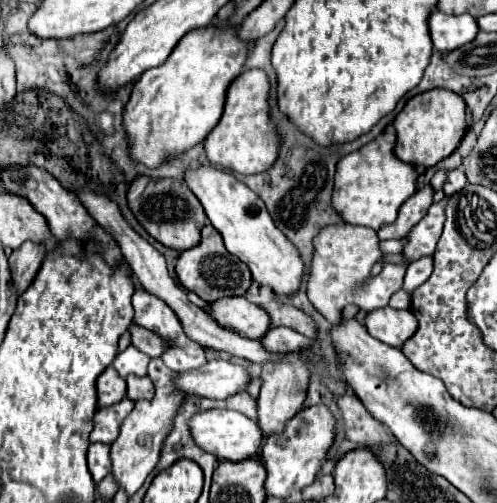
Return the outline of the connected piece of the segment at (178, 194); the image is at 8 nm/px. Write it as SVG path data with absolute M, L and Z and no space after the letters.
M137 177L127 191L127 203L137 221L145 227L145 231L165 247L185 251L199 243L199 235L203 225L207 223L205 211L193 191L175 179L147 179Z

